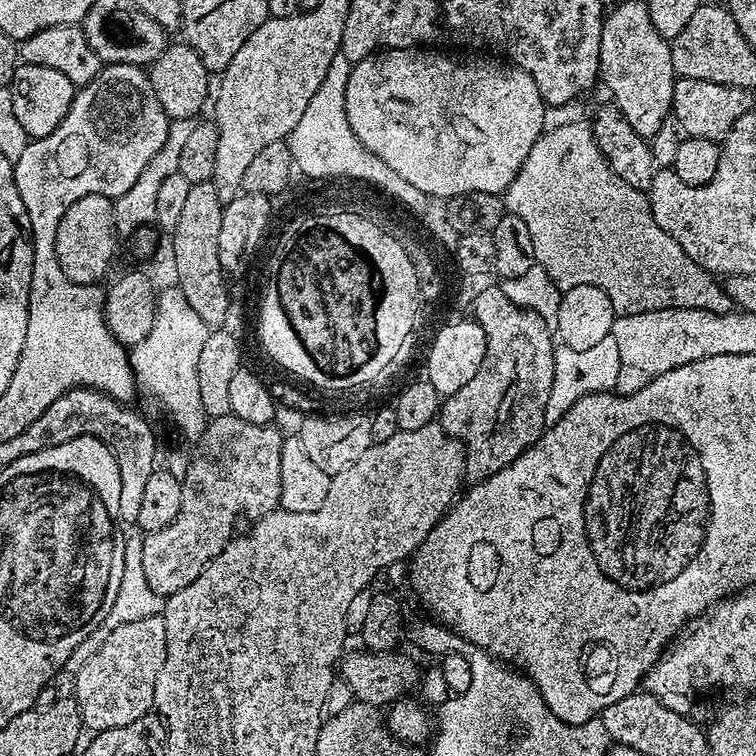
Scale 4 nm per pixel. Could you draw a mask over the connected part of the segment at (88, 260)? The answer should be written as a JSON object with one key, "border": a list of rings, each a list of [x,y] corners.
{"border":[[[103,191],[86,192],[82,198],[72,203],[71,210],[65,212],[56,231],[56,257],[62,266],[62,274],[75,284],[100,284],[107,274],[112,259],[116,256],[116,231],[118,225],[113,216],[114,204]]]}

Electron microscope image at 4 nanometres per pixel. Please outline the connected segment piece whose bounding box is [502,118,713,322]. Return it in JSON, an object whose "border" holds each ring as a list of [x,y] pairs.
{"border":[[[579,118],[569,125],[545,131],[538,142],[530,146],[530,154],[526,154],[526,162],[522,162],[518,170],[514,187],[503,193],[502,199],[511,215],[526,222],[532,243],[532,259],[538,265],[526,270],[526,274],[518,274],[518,278],[503,281],[503,292],[510,302],[536,313],[545,322],[551,321],[558,313],[561,290],[570,287],[592,286],[592,282],[602,280],[710,278],[713,275],[699,268],[694,258],[690,258],[690,254],[686,254],[682,246],[678,246],[678,242],[674,242],[674,238],[654,222],[647,195],[639,188],[624,184],[614,170],[610,170],[594,142],[592,126],[587,119]]]}

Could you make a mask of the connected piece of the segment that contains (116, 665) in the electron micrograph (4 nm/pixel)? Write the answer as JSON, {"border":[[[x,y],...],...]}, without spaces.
{"border":[[[151,616],[138,622],[126,622],[113,632],[105,635],[102,646],[96,653],[74,673],[76,693],[74,699],[80,708],[80,722],[89,733],[95,734],[106,730],[118,730],[122,726],[130,726],[130,722],[138,722],[138,718],[149,715],[154,704],[154,680],[162,667],[166,656],[166,635],[163,618]]]}

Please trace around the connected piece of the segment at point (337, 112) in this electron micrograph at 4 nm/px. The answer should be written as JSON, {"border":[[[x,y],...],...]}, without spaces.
{"border":[[[336,84],[336,96],[320,96],[316,92],[314,98],[310,98],[306,110],[302,110],[302,118],[298,118],[298,126],[294,126],[292,133],[286,137],[286,143],[295,168],[305,168],[305,172],[314,174],[344,172],[350,176],[368,177],[368,180],[394,186],[395,192],[409,201],[414,209],[420,206],[419,190],[410,186],[406,178],[394,174],[394,170],[390,170],[390,166],[386,166],[382,158],[362,147],[354,130],[350,130],[350,122],[344,109],[344,91],[340,89],[340,84]]]}

